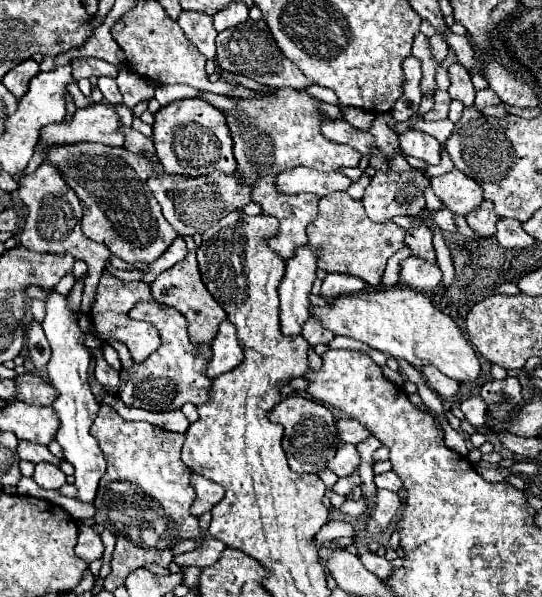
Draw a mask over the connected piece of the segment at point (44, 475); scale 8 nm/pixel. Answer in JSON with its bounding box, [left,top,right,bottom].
[33,462,65,490]

